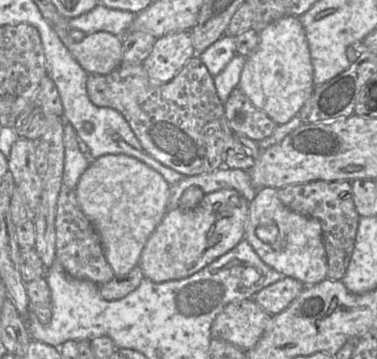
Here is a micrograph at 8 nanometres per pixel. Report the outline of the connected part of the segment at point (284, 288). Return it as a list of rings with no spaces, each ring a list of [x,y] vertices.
[[[285,276],[257,292],[253,299],[270,315],[275,315],[286,309],[291,302],[305,289],[299,280]]]

